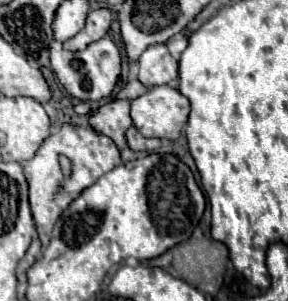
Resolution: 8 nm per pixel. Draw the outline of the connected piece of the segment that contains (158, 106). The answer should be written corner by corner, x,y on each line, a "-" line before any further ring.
168,85
150,87
142,97
132,101
130,117
144,137
178,139
190,113
188,99

